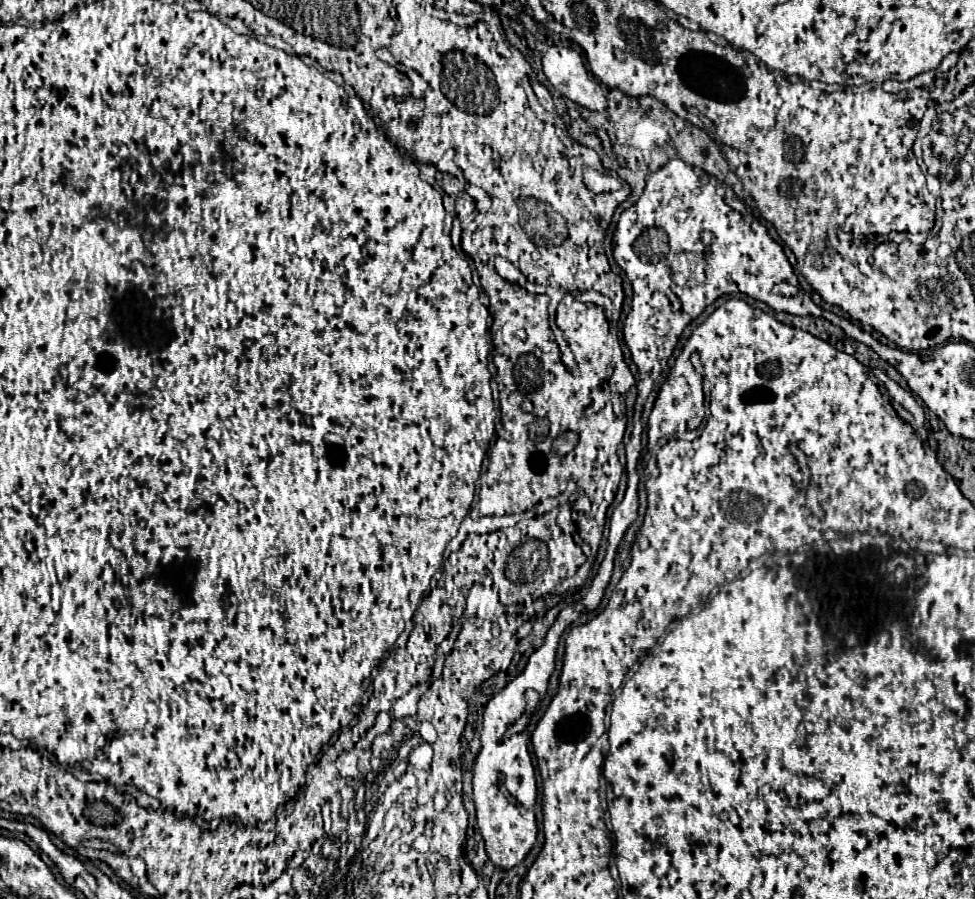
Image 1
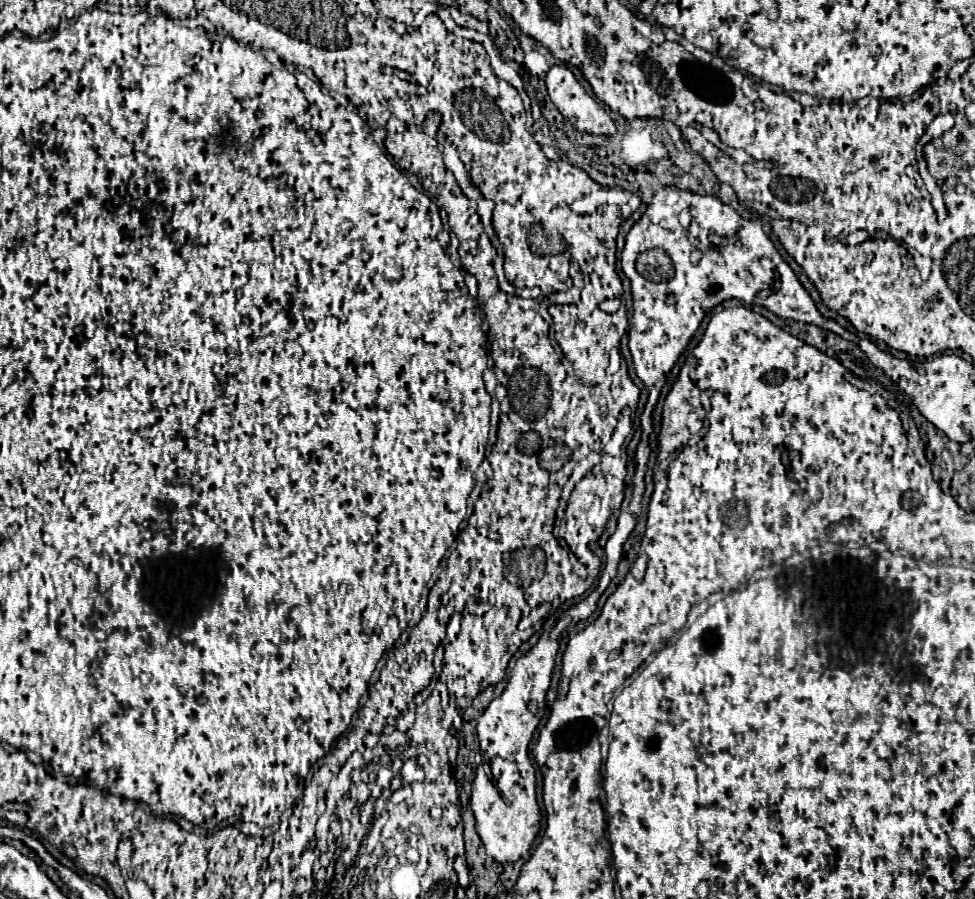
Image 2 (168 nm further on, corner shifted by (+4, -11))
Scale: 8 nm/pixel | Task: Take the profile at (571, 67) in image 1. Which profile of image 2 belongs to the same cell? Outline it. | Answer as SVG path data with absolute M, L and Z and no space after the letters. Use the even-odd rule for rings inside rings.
M551 66L545 78L547 92L557 110L579 130L589 134L615 134L605 108L577 82L567 66Z

